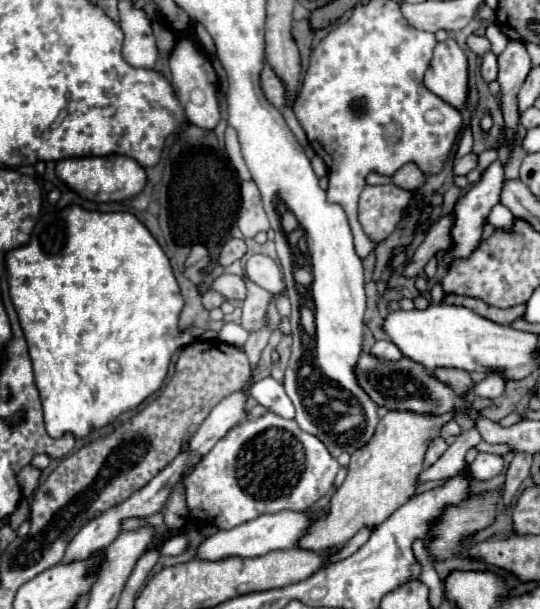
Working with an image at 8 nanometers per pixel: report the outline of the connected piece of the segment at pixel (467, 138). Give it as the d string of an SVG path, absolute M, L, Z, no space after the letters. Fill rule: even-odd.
M467 125L462 134L462 138L460 140L460 144L455 155L455 159L470 153L472 151L472 146L473 146L473 133L470 125Z

